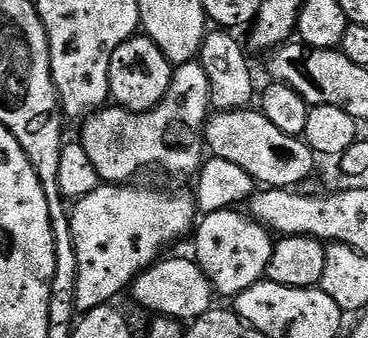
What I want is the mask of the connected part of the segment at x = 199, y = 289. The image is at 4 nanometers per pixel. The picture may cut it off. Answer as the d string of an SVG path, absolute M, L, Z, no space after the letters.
M160 258L131 281L129 295L155 316L168 316L180 322L196 320L210 312L217 300L215 287L205 278L201 266L194 259L167 260Z

